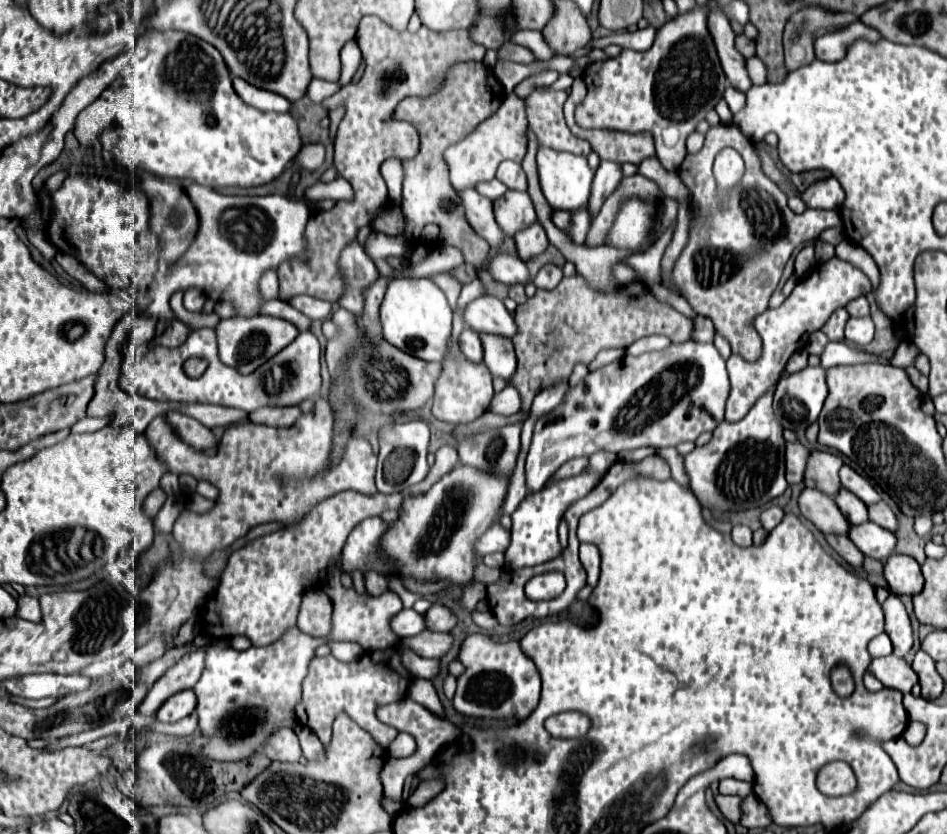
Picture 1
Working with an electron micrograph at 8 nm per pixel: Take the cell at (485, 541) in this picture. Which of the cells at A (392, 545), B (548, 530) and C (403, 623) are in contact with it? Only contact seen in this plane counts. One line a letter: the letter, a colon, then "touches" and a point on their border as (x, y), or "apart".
A: touches (478, 538)
B: touches (509, 540)
C: apart

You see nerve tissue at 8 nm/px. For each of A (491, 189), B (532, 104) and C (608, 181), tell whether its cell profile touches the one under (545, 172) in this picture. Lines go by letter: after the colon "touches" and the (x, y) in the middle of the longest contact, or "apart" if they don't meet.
A: apart
B: touches (562, 151)
C: touches (591, 188)

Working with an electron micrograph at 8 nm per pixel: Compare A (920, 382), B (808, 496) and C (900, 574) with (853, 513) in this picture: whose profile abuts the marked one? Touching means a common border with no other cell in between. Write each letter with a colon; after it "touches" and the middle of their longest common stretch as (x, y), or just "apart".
A: apart
B: touches (842, 512)
C: apart

